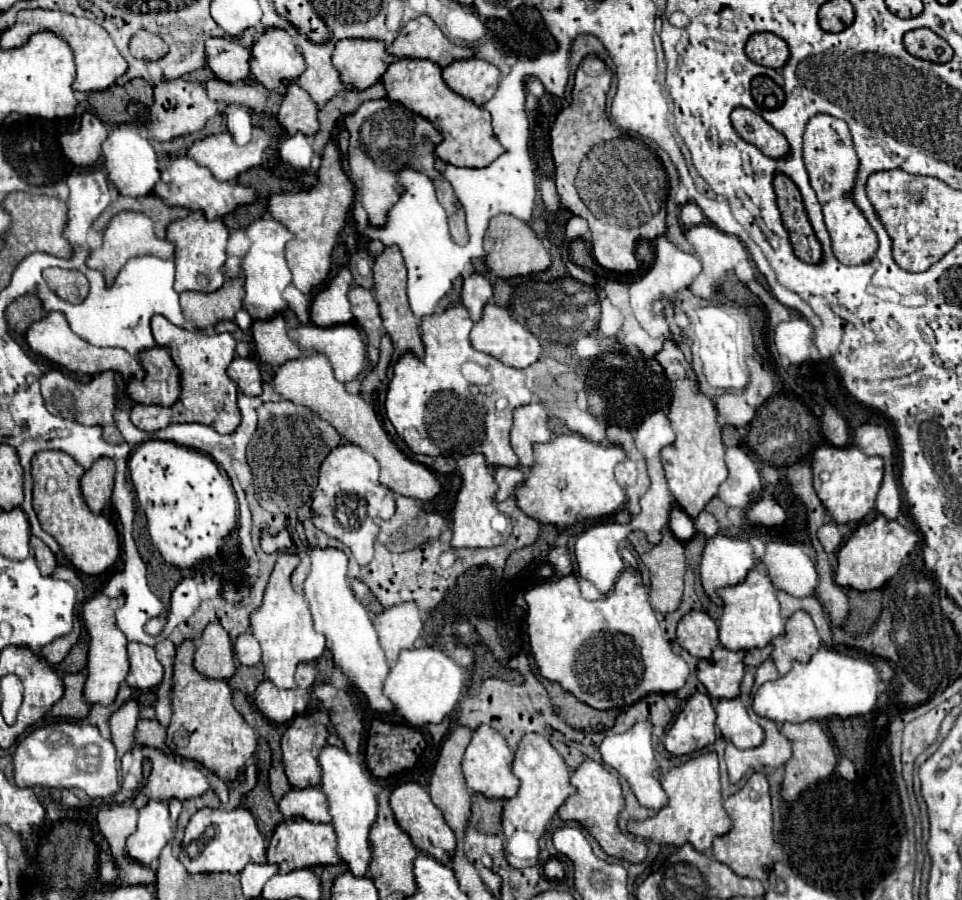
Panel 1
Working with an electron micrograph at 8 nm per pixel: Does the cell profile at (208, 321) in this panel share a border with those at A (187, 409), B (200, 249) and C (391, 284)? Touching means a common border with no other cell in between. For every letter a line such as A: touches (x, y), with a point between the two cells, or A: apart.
A: touches (202, 330)
B: touches (203, 291)
C: apart

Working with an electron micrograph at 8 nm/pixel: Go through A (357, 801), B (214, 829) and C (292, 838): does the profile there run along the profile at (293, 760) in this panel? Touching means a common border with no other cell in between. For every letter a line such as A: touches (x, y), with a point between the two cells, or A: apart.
A: touches (319, 762)
B: apart
C: apart

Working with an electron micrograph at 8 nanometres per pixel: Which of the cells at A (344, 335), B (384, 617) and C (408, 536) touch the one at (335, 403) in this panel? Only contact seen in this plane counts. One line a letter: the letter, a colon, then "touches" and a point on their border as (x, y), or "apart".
A: touches (329, 363)
B: apart
C: touches (409, 497)

